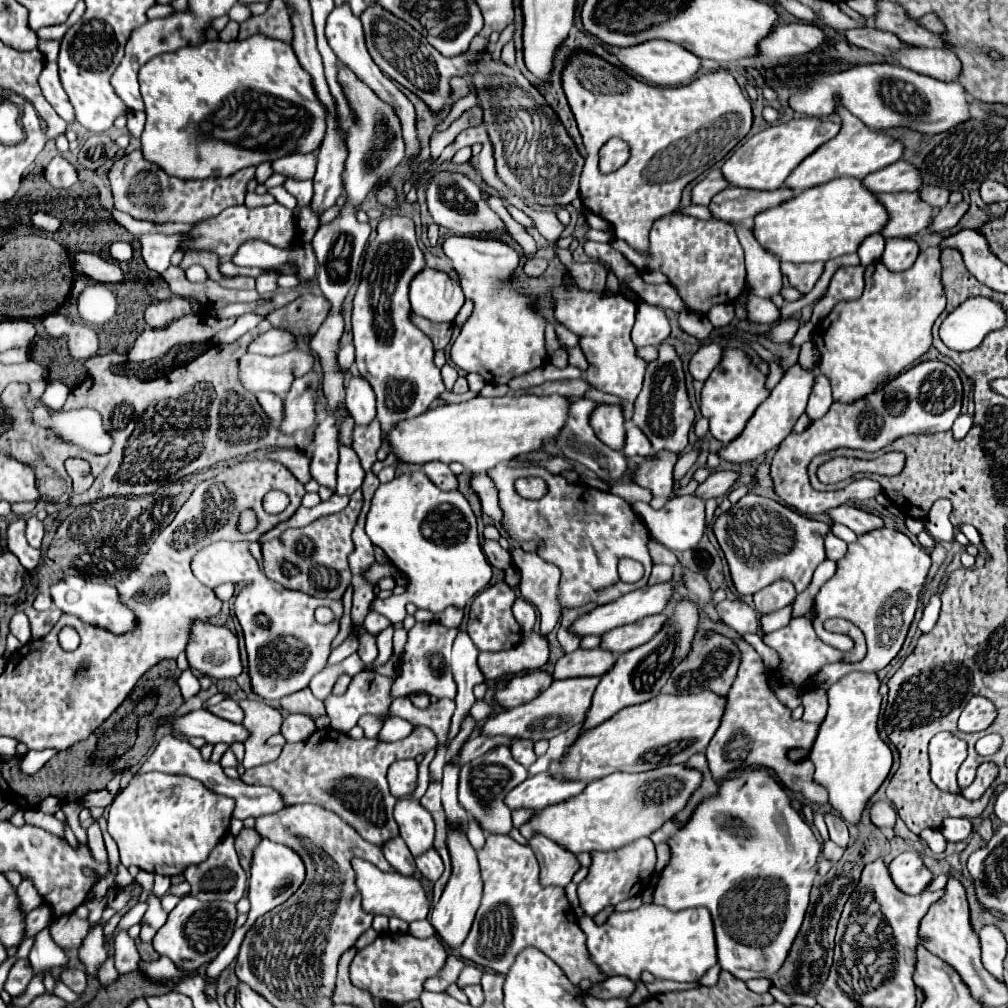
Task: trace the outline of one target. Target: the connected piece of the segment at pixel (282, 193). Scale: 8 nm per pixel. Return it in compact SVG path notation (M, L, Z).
M283 186L272 187L272 189L268 189L268 193L274 195L276 201L282 203L284 207L288 207L288 209L296 209L296 199L294 199Z

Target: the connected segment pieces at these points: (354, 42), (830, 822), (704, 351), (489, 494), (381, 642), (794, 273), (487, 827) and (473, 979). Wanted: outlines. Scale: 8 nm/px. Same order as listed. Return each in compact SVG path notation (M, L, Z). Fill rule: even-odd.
M340 5L340 7L336 7L330 13L328 23L326 23L326 39L328 39L328 45L332 47L332 51L336 53L338 61L344 67L348 67L354 75L358 75L358 79L362 83L366 83L368 87L372 87L372 91L376 91L376 95L380 99L384 99L384 103L392 105L392 109L396 111L396 115L400 119L400 125L402 125L402 135L404 135L404 143L406 143L406 161L414 161L420 155L420 141L418 141L418 135L416 135L416 109L410 103L410 99L372 61L372 57L370 57L370 53L366 49L366 43L364 43L362 23L360 23L358 17L354 17L354 13L350 11L350 7Z
M828 813L824 815L826 819L826 825L828 825L828 831L830 831L830 839L840 845L842 849L846 849L850 845L850 833L848 833L848 825L842 817L834 815L834 813Z
M711 342L708 345L702 345L690 359L688 363L688 369L690 369L690 375L696 379L696 381L706 381L708 375L712 373L712 369L720 363L720 355L722 355L722 349L720 345Z
M472 475L470 483L472 483L474 493L480 499L482 511L486 515L490 515L494 521L502 519L502 513L500 513L500 507L498 507L498 491L496 491L492 479L488 475Z
M390 625L388 629L384 629L378 637L376 637L376 643L378 643L378 657L372 665L366 665L366 669L376 669L380 665L384 665L390 655L392 655L392 633L394 633L394 627Z
M782 263L782 273L790 279L792 287L808 293L822 275L824 263Z
M504 745L496 747L462 767L460 787L458 787L460 805L472 815L474 821L478 821L478 825L484 829L486 835L508 835L512 831L512 819L510 819L510 809L504 803L504 795L508 795L508 791L520 785L526 777L528 777L526 767L522 767L512 759L510 749Z
M466 965L462 977L458 979L457 985L459 988L463 989L466 985L480 984L483 972L474 965Z

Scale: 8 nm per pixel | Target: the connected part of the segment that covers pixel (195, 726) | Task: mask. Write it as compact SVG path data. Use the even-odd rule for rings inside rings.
M206 709L192 711L184 717L174 719L174 731L180 731L190 737L204 737L206 743L226 743L232 745L234 741L244 743L248 739L248 729L226 719L212 715Z

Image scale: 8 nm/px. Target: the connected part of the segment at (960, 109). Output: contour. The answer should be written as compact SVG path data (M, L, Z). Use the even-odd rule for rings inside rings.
M856 65L848 71L820 77L816 81L810 81L808 87L790 97L790 107L802 115L810 117L828 117L834 111L834 99L832 95L840 97L840 103L844 109L848 109L852 115L856 115L866 127L870 129L890 129L890 127L910 127L920 133L942 133L950 127L966 121L970 117L968 113L968 101L966 91L960 83L944 83L926 75L920 75L916 71L910 71L900 65Z

